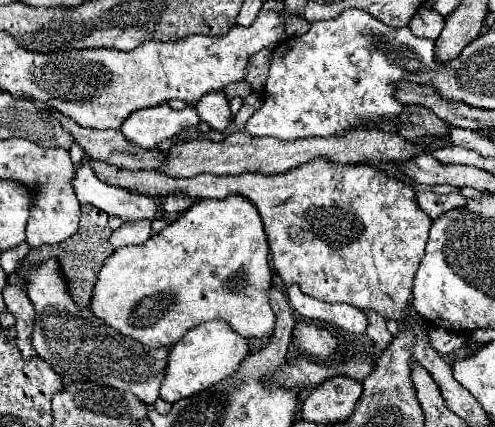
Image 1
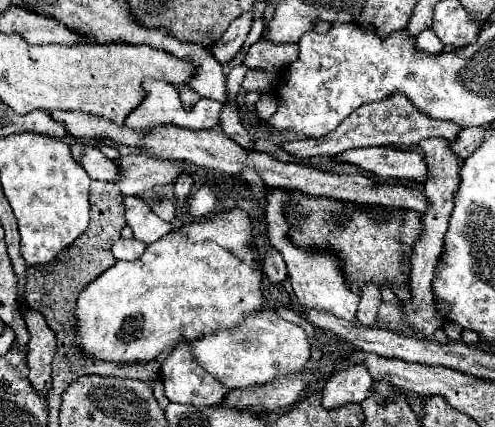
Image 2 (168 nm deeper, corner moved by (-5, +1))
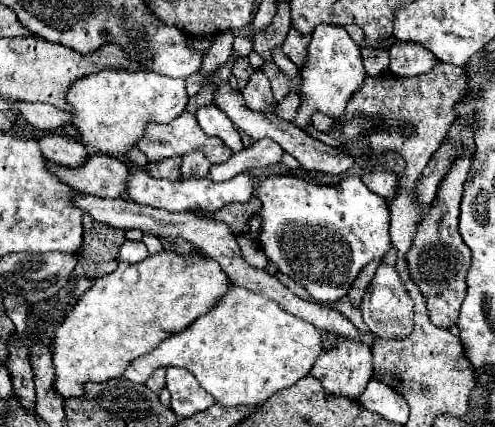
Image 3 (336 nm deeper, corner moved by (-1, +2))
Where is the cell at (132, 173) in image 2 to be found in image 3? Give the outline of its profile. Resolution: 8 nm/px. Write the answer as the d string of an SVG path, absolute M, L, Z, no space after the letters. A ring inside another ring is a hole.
M93 154L85 166L75 170L57 166L53 162L49 162L49 168L77 192L87 192L103 198L121 198L123 192L127 192L129 166L115 156Z

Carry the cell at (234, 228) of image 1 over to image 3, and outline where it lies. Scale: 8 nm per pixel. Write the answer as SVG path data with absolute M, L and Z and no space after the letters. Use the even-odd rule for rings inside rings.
M163 248L137 264L119 262L117 270L93 280L91 288L77 300L75 308L57 326L53 340L55 390L63 398L81 396L85 382L103 382L121 376L135 358L149 354L161 340L191 326L199 316L203 316L203 312L209 312L209 308L215 306L215 300L227 294L227 288L231 288L227 274L219 268L219 264L215 264L215 260L199 252L191 252L183 258L179 252Z

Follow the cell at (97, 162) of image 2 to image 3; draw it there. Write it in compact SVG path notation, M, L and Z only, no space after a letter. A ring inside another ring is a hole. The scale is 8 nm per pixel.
M61 134L43 136L39 140L39 144L41 144L41 150L47 160L51 160L55 164L67 164L67 168L77 168L89 156L87 148L81 142L61 136Z

